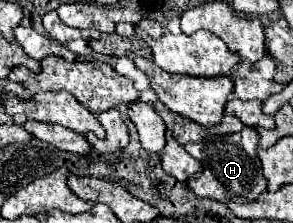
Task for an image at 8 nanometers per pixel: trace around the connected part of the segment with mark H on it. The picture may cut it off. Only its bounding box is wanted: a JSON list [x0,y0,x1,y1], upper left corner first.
[184,127,268,203]

